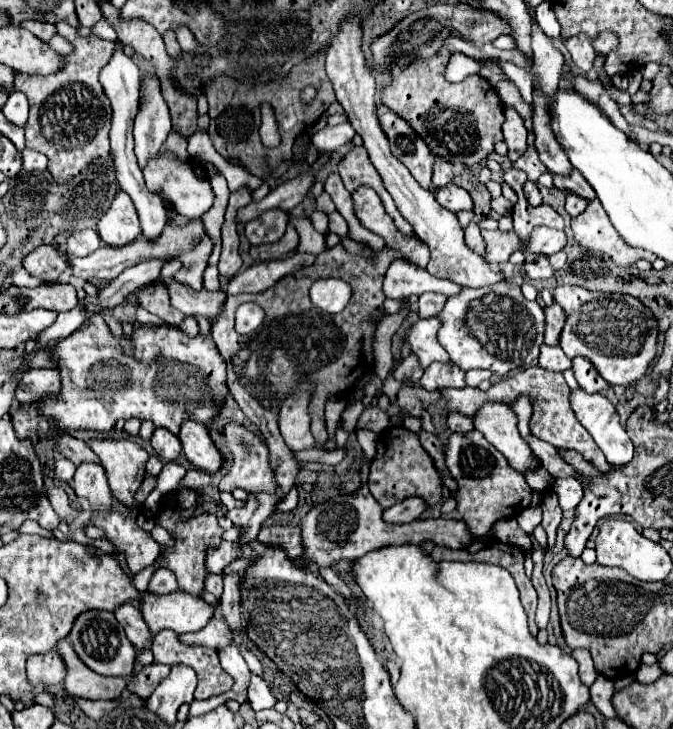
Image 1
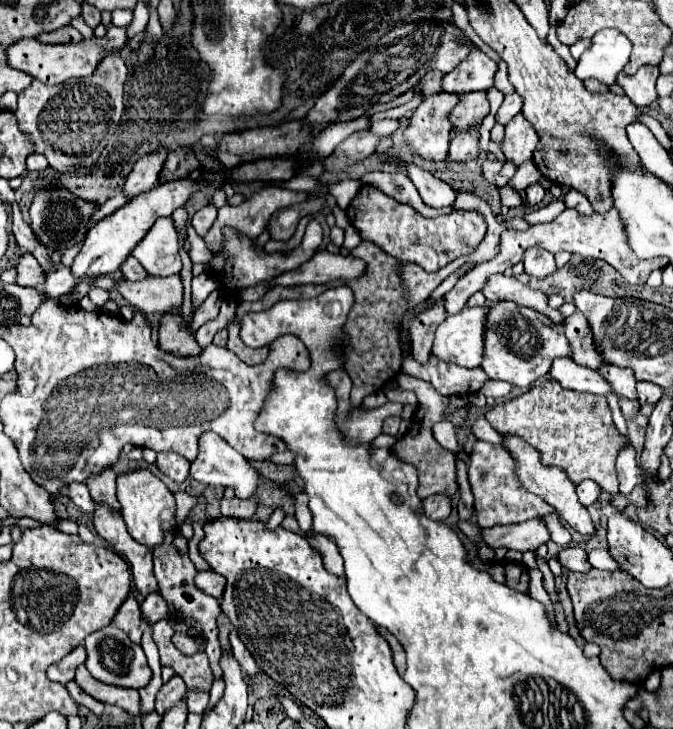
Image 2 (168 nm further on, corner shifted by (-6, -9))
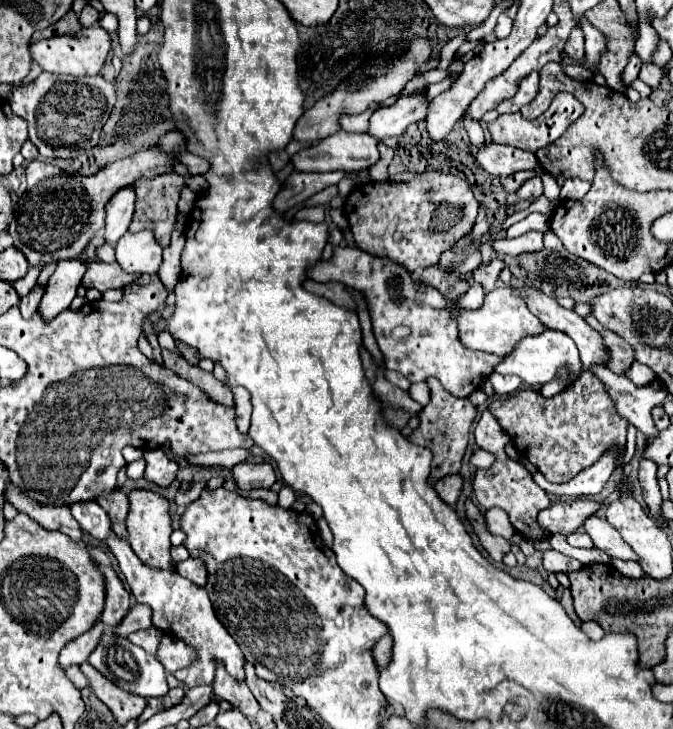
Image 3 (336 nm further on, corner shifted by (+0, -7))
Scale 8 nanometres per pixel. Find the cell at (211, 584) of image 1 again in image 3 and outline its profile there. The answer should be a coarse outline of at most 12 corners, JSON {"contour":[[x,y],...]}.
{"contour":[[187,558],[175,570],[197,586],[207,584],[203,560]]}

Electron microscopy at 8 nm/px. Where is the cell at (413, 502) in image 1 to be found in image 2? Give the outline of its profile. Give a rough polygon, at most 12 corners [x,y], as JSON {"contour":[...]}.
{"contour":[[447,494],[429,496],[423,508],[431,520],[445,520],[451,514]]}

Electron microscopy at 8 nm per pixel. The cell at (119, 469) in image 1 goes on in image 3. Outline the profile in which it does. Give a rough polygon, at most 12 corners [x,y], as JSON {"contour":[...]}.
{"contour":[[131,490],[127,540],[155,568],[173,570],[169,500]]}

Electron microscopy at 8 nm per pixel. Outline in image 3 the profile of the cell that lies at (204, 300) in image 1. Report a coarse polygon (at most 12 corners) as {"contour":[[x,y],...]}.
{"contour":[[89,260],[83,286],[105,292],[125,288],[139,272],[125,272],[117,262]]}

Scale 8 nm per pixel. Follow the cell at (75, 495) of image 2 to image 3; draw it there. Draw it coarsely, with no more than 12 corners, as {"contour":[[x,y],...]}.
{"contour":[[93,500],[75,502],[73,518],[97,540],[111,532],[109,516]]}

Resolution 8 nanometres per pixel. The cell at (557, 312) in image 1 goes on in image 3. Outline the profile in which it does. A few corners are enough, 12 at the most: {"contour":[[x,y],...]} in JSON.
{"contour":[[591,314],[585,322],[605,340],[607,368],[623,374],[633,364],[633,350],[615,332],[601,328]]}

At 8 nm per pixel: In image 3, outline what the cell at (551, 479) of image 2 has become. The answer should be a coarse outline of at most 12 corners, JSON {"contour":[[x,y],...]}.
{"contour":[[589,516],[585,534],[611,558],[637,560],[609,522]]}

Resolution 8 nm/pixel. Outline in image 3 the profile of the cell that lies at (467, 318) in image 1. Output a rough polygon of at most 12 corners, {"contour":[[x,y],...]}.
{"contour":[[563,332],[523,336],[497,366],[535,386],[561,366],[581,370],[579,352]]}

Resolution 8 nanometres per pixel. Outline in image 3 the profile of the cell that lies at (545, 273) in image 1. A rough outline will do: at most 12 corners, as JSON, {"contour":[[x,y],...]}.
{"contour":[[543,232],[495,238],[493,252],[519,256],[543,250]]}

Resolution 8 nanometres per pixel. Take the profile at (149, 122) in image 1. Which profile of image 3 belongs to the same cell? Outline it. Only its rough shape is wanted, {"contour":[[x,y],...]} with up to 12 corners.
{"contour":[[135,186],[105,206],[105,240],[117,242],[135,212]]}

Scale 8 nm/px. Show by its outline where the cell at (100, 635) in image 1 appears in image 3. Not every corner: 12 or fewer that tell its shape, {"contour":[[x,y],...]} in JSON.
{"contour":[[103,634],[89,664],[143,698],[169,690],[163,664]]}

